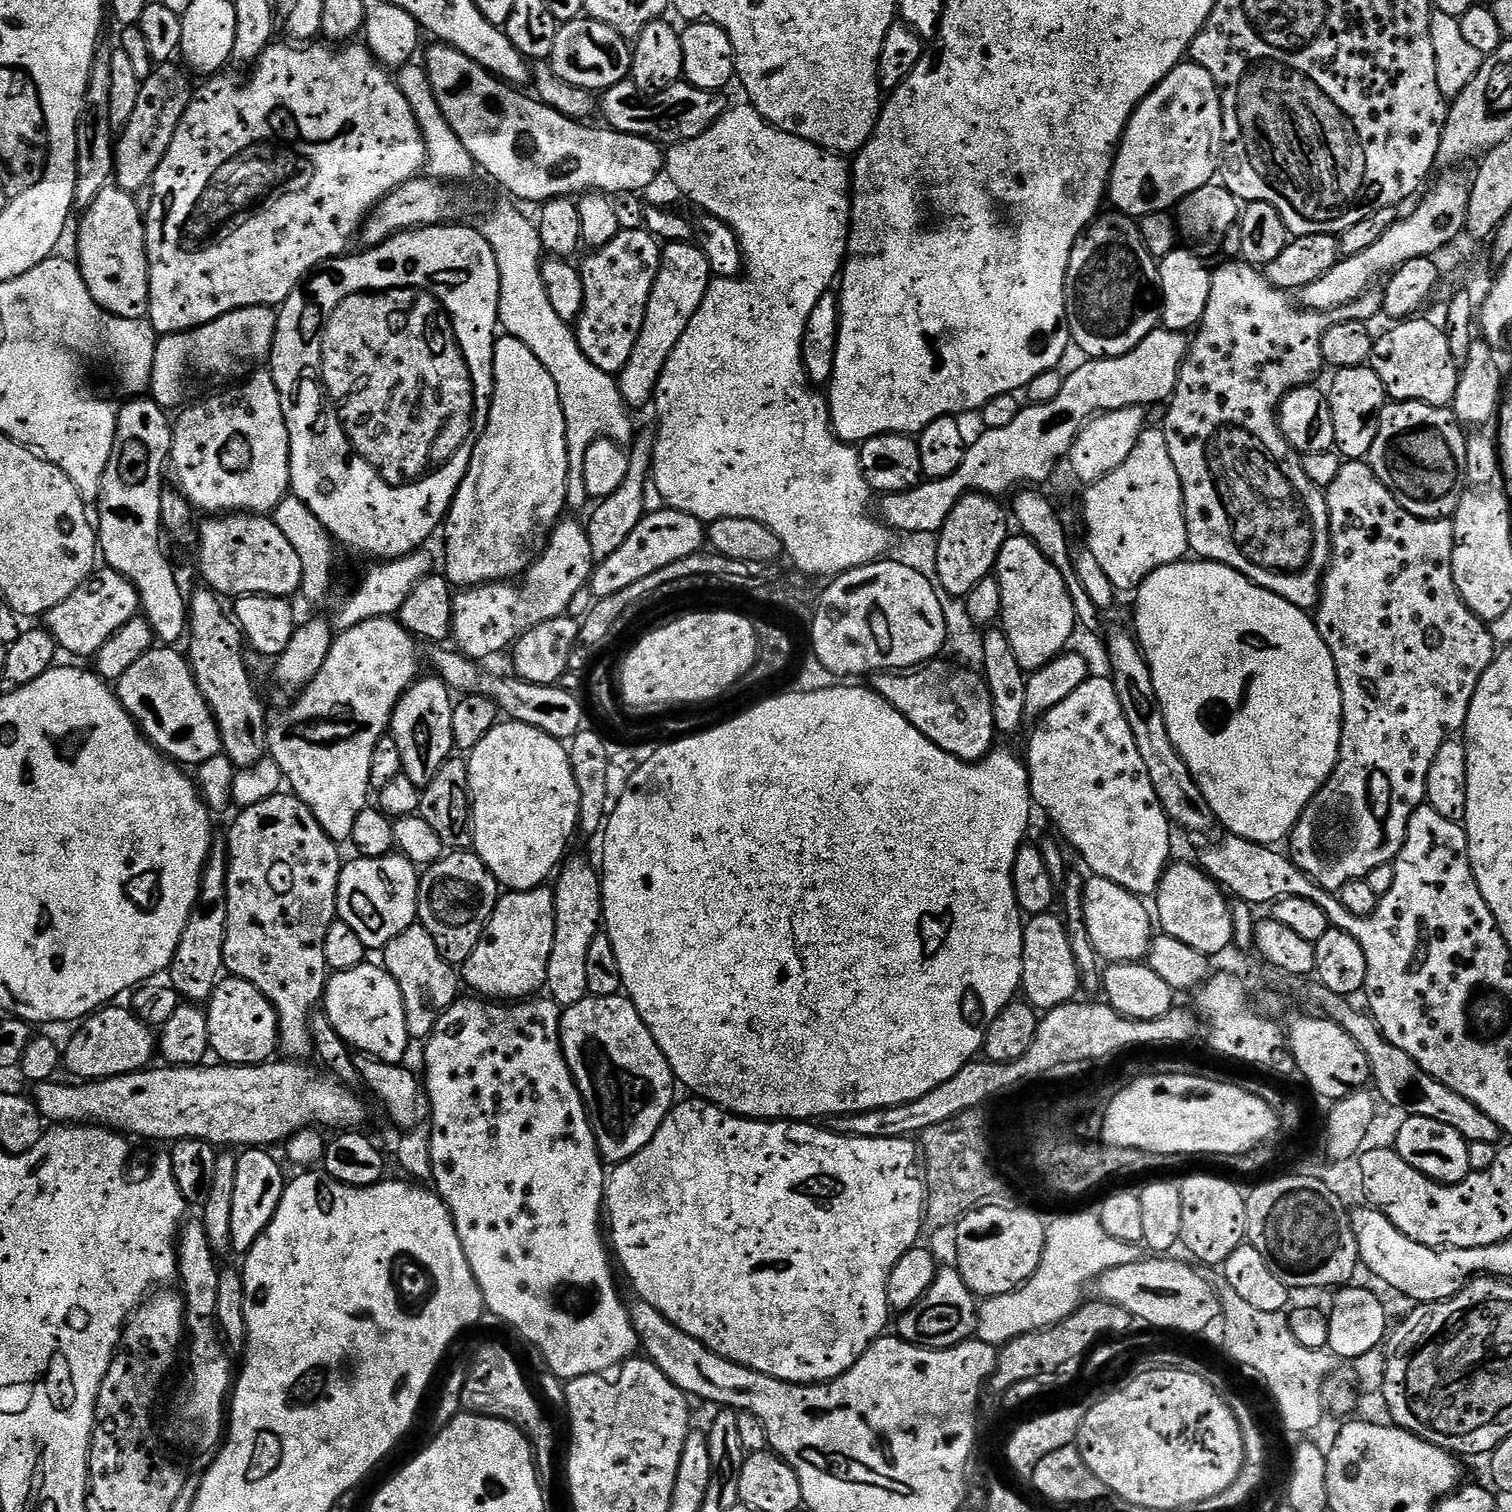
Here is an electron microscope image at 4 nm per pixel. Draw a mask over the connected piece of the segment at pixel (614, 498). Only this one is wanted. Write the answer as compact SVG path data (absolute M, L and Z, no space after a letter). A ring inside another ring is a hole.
M652 429L644 430L635 435L631 441L632 448L628 450L628 461L630 462L627 470L626 479L619 486L614 494L610 494L602 500L596 510L591 514L589 520L586 520L585 528L587 536L590 538L590 552L593 563L606 561L626 542L631 531L638 526L638 522L646 514L646 486L651 475L653 466L653 456L657 446L657 433Z

